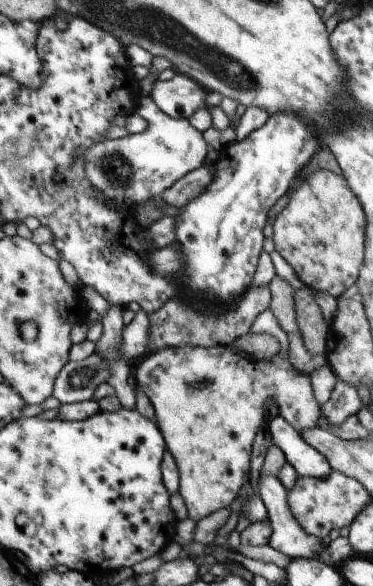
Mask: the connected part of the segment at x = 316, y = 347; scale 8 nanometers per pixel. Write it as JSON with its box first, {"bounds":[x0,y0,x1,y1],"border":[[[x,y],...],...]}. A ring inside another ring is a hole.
{"bounds":[293,288,328,355],"border":[[[308,288],[295,290],[293,297],[301,344],[312,355],[324,354],[328,324],[322,319],[317,305],[311,298],[310,290]]]}

